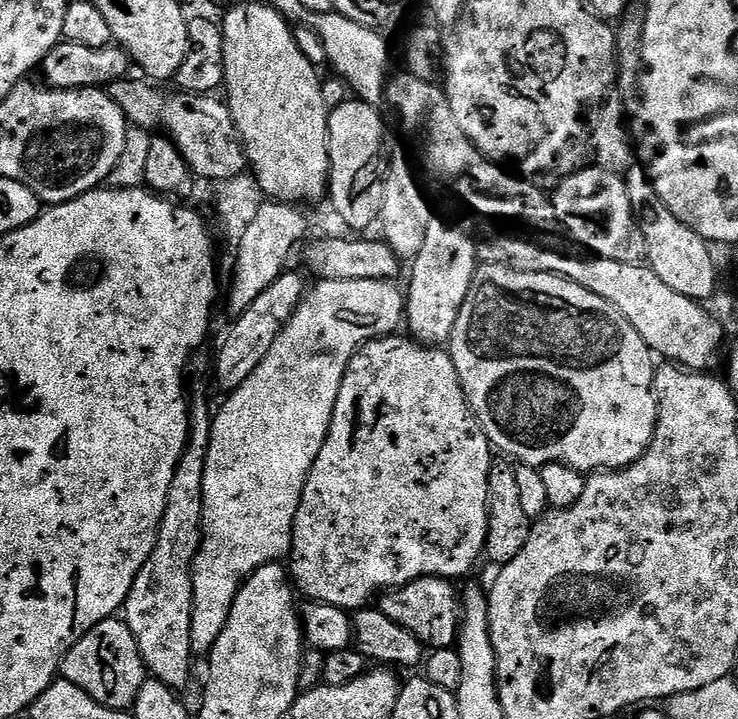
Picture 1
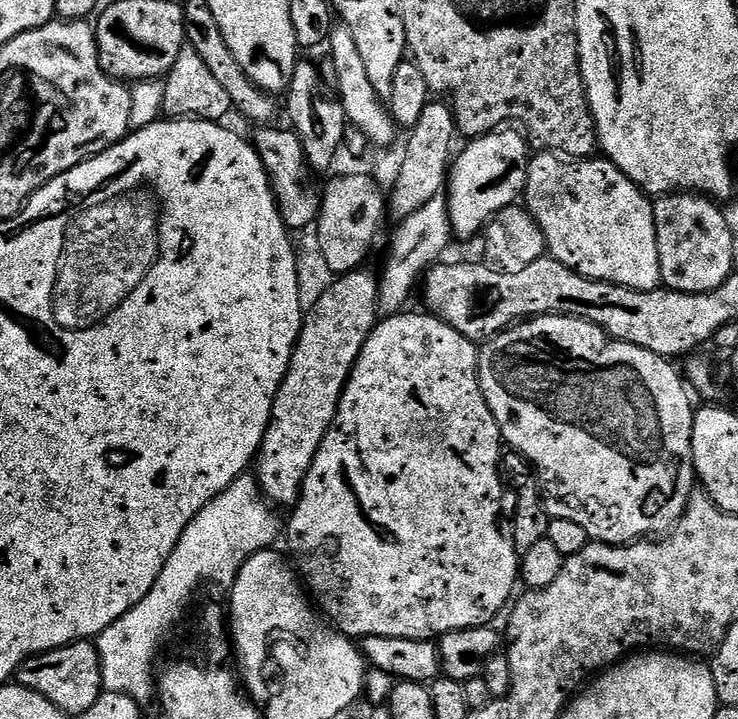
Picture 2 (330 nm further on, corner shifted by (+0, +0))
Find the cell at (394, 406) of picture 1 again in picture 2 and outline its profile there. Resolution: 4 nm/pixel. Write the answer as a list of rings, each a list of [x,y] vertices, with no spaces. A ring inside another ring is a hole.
[[[412,311],[384,316],[362,346],[362,354],[346,382],[338,414],[326,438],[322,438],[318,454],[314,454],[314,466],[310,466],[310,474],[306,474],[300,497],[290,512],[292,517],[286,520],[286,540],[288,536],[288,548],[293,556],[291,559],[311,599],[336,631],[343,632],[349,638],[381,636],[436,640],[450,630],[482,628],[491,625],[492,619],[509,607],[516,584],[518,588],[521,557],[505,525],[504,528],[500,525],[500,499],[504,496],[504,488],[500,485],[502,437],[498,422],[494,414],[490,414],[490,406],[480,389],[480,353],[477,345],[444,320],[423,311]]]

